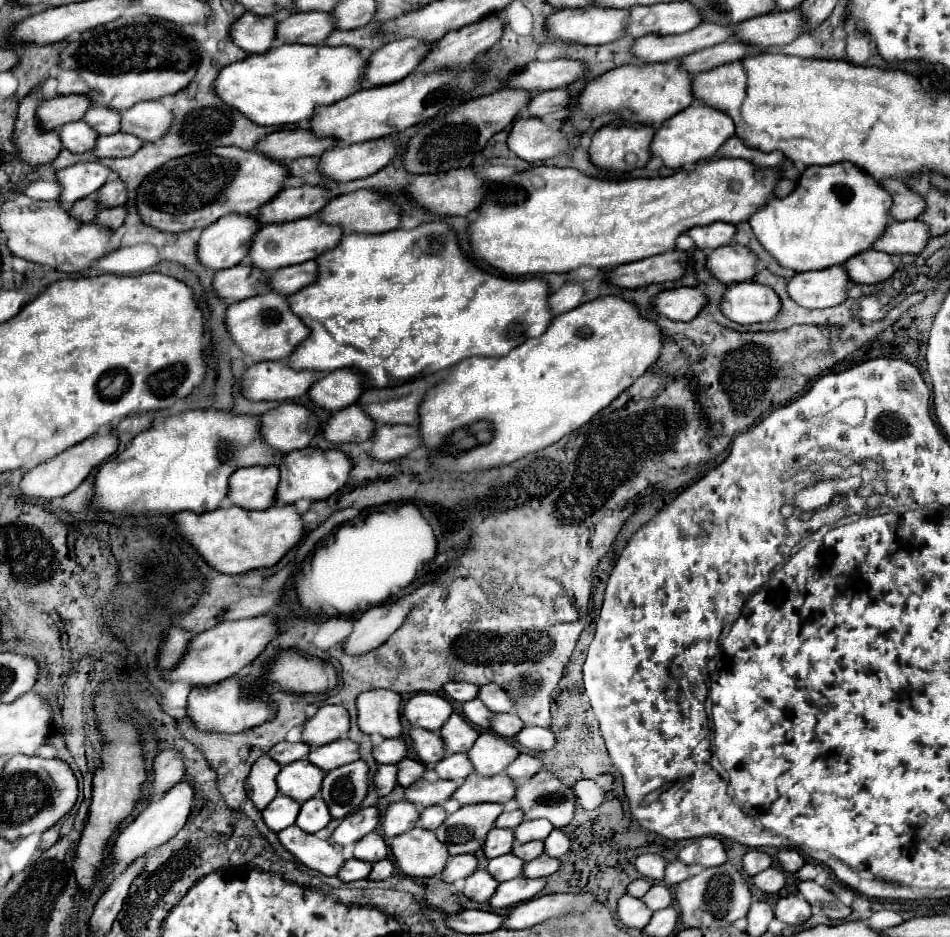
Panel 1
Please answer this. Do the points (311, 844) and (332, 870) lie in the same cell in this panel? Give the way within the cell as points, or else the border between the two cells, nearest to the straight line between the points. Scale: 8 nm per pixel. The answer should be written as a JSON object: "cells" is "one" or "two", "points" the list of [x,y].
{"cells":"one","points":[[333,860]]}

